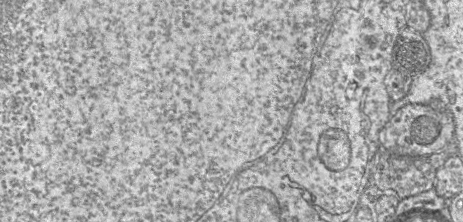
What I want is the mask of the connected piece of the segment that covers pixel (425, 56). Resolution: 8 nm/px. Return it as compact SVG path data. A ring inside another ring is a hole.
M405 26L393 49L392 70L417 75L428 66L430 58L430 50L422 33Z

